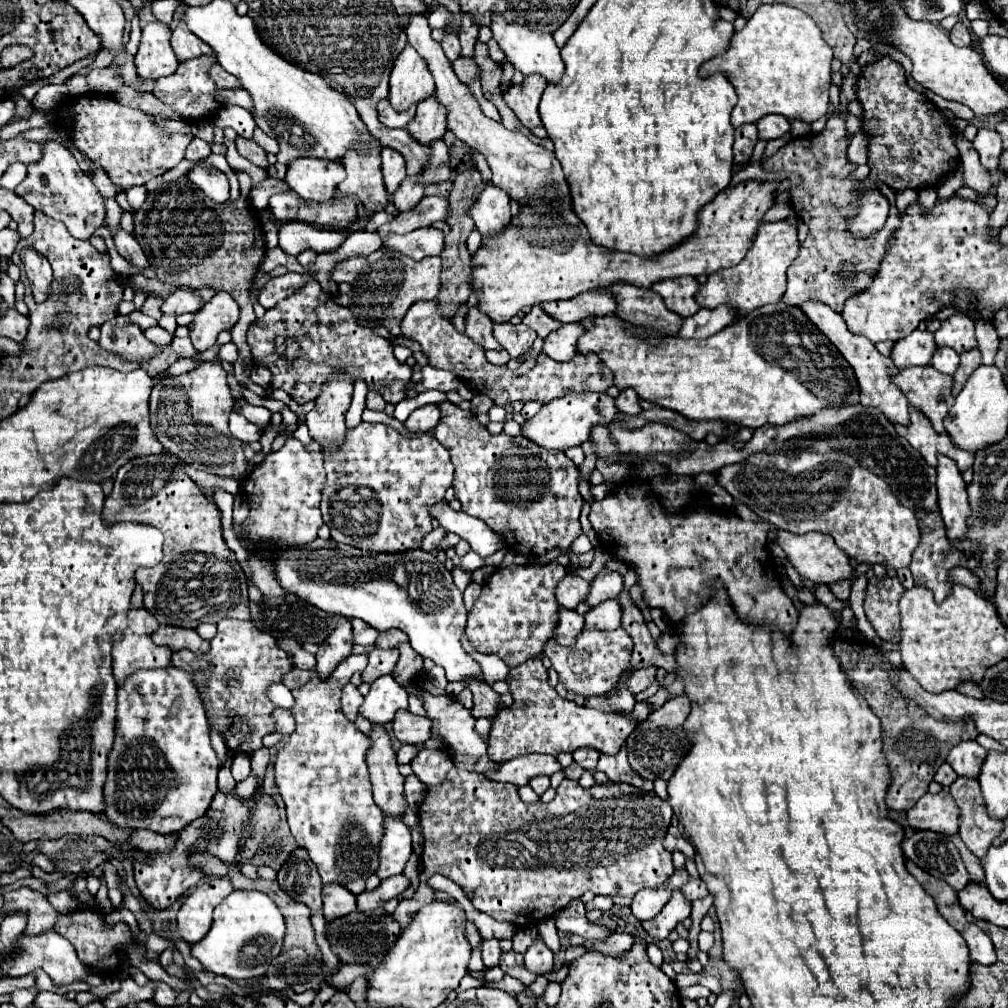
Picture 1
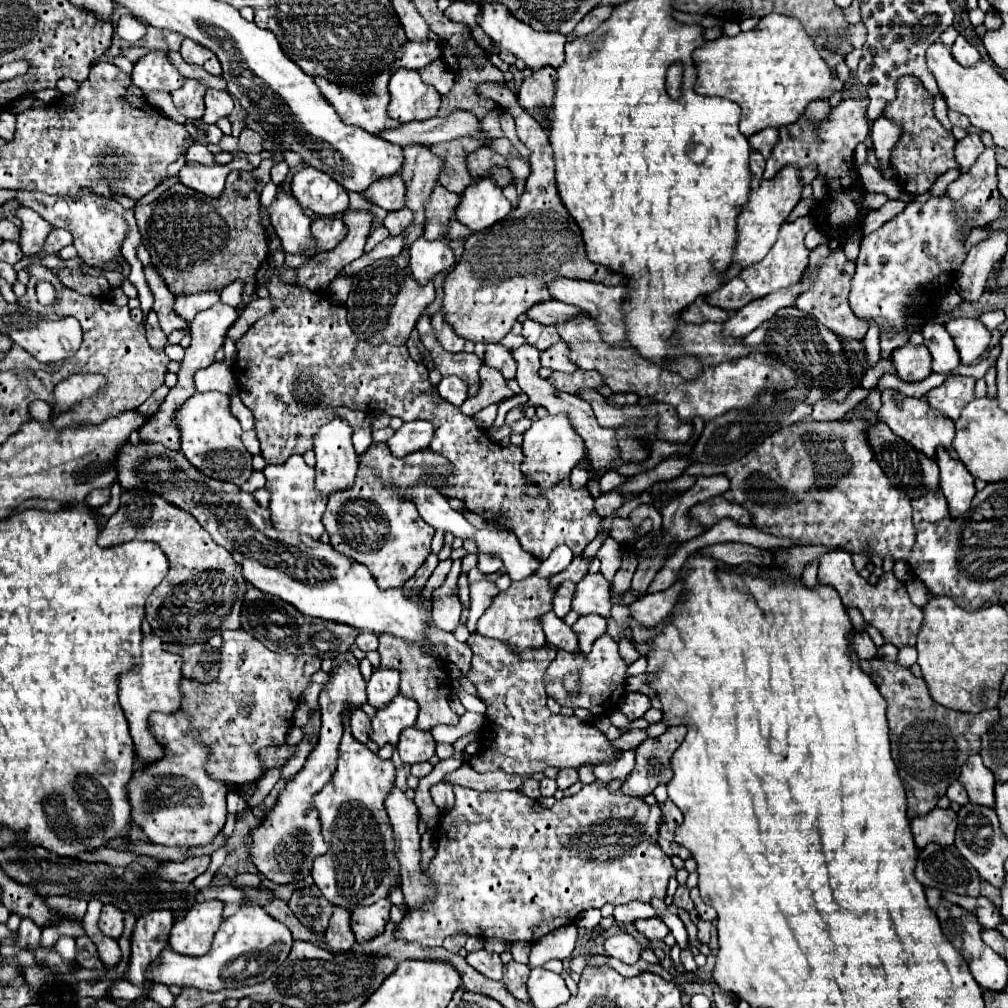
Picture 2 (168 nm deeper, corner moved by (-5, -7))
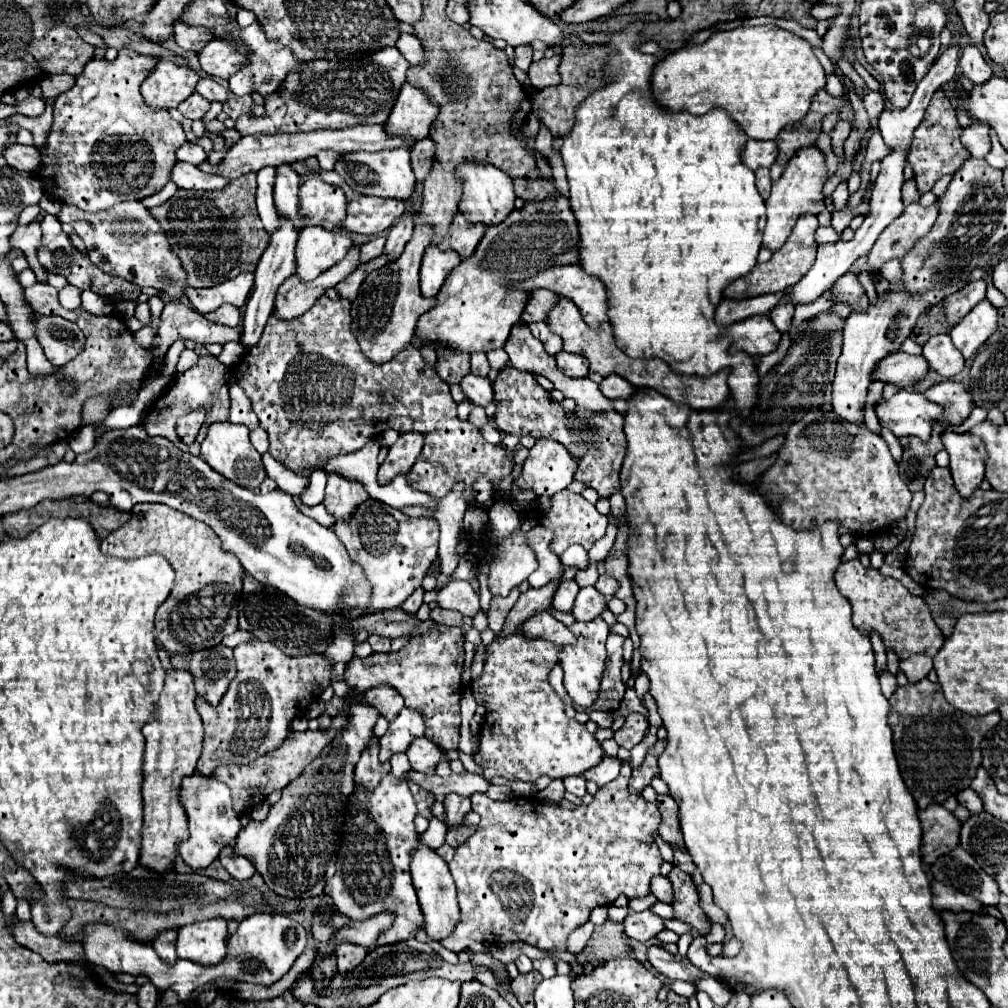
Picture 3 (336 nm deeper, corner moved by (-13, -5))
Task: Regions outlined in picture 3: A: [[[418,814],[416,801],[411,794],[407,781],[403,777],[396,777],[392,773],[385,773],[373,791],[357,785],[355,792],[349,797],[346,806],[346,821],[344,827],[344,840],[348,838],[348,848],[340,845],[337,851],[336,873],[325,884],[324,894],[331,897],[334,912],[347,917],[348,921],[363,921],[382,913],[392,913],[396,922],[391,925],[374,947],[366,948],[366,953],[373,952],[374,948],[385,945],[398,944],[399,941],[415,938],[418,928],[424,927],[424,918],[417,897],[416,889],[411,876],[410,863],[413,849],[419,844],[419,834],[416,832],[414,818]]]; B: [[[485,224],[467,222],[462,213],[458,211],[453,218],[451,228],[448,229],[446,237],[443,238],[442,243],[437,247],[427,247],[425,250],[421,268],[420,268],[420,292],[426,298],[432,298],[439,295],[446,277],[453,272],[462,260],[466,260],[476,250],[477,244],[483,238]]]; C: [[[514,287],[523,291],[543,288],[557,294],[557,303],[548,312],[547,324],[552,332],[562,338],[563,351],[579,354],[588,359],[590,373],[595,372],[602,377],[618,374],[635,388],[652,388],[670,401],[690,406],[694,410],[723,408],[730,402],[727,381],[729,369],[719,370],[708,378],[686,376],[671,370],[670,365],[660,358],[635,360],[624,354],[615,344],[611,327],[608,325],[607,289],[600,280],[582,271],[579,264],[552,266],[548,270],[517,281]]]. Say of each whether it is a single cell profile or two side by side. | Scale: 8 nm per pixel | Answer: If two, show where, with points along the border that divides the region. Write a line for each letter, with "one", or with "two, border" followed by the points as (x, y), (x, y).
A: one
B: two, border (436, 247), (455, 251), (461, 260)
C: two, border (557, 295), (567, 297), (589, 326), (597, 329), (603, 323), (607, 324)

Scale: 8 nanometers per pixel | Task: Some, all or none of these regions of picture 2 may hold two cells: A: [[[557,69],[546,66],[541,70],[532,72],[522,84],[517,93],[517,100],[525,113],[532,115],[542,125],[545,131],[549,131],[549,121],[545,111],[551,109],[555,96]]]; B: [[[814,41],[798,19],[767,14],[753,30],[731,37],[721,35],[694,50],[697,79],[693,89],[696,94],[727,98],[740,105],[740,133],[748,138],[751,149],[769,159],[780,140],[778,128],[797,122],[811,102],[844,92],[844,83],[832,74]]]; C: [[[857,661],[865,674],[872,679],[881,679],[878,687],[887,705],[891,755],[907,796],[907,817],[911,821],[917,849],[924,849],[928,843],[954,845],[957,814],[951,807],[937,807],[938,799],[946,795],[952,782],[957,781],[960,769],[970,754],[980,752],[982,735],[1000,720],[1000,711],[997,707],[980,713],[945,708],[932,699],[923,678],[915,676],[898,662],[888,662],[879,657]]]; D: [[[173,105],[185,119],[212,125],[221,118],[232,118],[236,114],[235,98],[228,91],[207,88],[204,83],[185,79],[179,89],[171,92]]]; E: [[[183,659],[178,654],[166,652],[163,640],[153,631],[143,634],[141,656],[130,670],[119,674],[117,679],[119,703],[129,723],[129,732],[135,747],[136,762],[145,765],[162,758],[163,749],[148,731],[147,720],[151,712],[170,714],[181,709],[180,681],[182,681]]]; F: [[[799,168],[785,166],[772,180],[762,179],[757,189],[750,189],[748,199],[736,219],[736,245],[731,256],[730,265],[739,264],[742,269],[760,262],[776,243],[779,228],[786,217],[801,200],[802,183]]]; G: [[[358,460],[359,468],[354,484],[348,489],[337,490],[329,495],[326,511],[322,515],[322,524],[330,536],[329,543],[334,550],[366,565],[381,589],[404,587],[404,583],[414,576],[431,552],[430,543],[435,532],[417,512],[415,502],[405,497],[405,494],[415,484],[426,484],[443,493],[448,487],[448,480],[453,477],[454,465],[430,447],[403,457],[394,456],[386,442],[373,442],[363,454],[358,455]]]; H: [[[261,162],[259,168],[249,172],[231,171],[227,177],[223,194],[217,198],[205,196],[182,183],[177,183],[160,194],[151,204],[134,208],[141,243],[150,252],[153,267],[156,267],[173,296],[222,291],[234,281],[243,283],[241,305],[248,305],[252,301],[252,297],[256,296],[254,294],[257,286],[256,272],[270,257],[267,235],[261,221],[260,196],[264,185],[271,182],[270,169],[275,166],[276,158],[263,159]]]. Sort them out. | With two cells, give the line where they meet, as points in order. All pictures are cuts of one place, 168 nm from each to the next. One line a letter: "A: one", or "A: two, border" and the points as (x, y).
A: one
B: two, border (777, 129), (773, 126), (768, 126), (747, 137)
C: two, border (937, 807), (934, 807), (924, 815), (917, 815), (910, 820)
D: two, border (207, 88), (203, 96), (204, 110), (201, 115), (202, 118)
E: one
F: one
G: one
H: one

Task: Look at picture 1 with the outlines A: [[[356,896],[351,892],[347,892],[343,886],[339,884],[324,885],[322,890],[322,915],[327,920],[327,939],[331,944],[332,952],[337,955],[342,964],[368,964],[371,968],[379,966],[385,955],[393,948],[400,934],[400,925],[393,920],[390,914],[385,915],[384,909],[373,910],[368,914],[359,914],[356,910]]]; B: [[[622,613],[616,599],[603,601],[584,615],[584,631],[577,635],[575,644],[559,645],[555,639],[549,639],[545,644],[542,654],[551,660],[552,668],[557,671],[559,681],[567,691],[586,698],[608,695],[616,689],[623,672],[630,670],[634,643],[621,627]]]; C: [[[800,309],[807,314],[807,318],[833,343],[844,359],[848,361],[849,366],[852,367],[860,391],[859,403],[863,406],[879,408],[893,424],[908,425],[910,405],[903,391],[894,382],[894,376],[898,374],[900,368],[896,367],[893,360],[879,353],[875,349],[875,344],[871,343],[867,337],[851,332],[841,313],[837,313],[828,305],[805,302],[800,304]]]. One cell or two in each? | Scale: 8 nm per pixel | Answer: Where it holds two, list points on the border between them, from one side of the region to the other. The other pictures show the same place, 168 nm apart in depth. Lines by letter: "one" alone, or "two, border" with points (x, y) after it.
A: two, border (355, 910), (344, 917), (327, 922)
B: two, border (620, 627), (602, 629), (584, 630)
C: one

